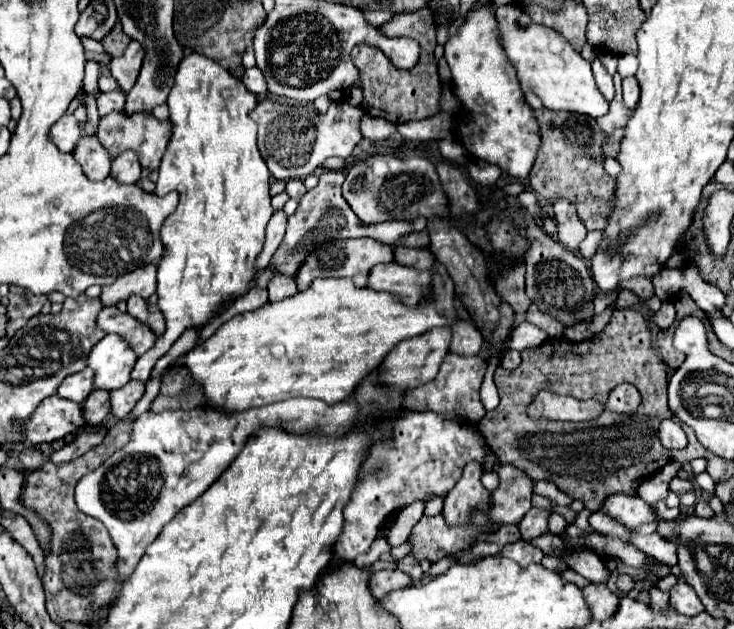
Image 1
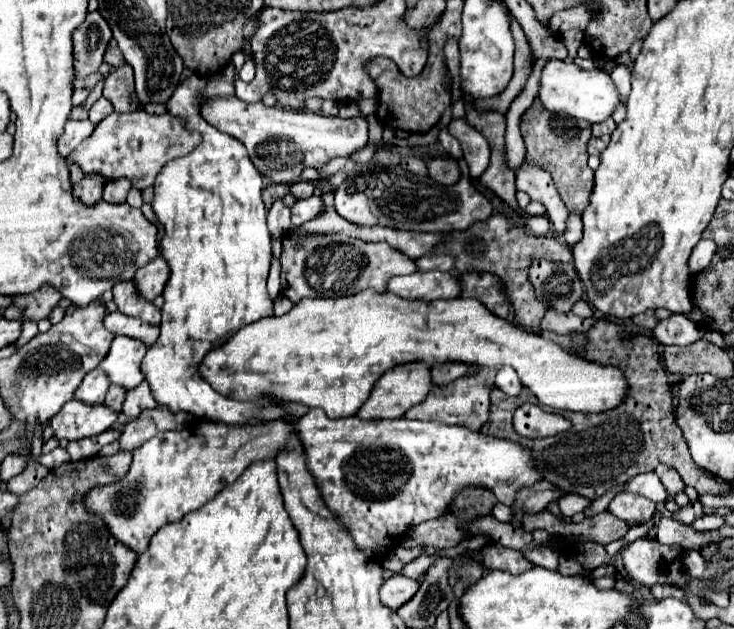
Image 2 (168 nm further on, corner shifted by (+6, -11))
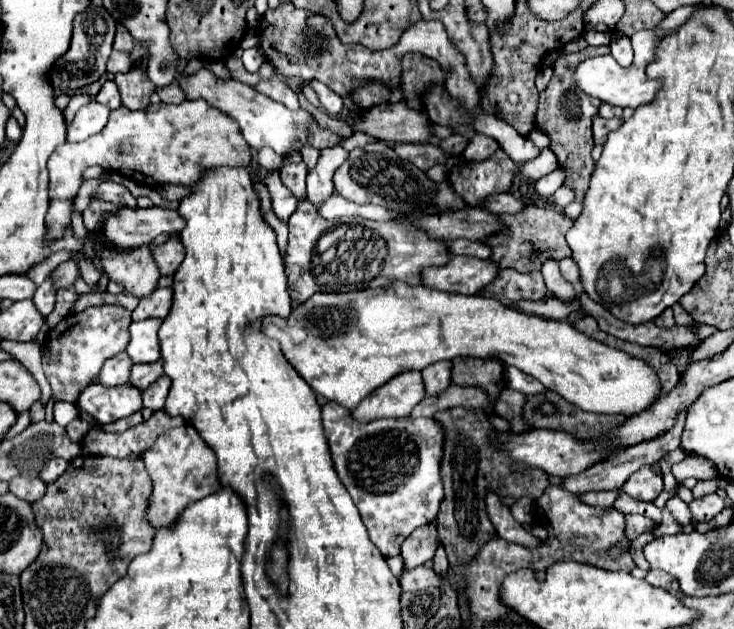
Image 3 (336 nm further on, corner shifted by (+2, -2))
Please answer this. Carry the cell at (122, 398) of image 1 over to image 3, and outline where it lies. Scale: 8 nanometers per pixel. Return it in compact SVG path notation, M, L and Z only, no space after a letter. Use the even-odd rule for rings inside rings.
M161 376L157 382L153 382L149 388L145 388L143 390L143 406L151 408L151 410L161 410L165 404L165 398L169 394L169 386L171 386L171 378Z

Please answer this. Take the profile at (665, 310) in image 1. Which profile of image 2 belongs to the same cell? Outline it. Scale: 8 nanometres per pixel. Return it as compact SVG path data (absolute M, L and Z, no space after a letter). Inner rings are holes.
M671 315L669 319L659 321L657 327L653 329L653 337L661 345L689 345L701 339L703 335L705 331L685 315Z

